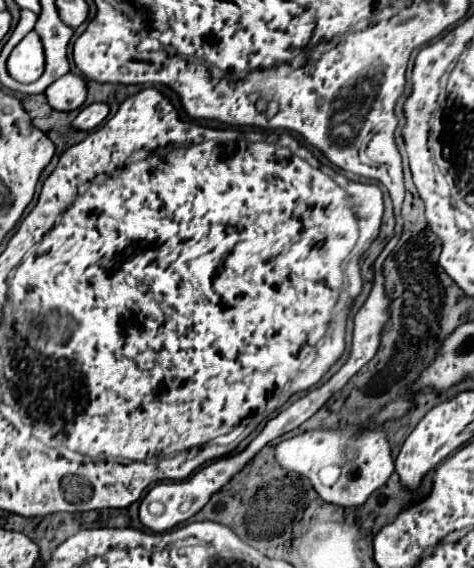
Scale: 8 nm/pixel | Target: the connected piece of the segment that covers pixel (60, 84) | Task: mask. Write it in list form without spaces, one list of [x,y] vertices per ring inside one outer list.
[[[64,74],[44,94],[54,110],[76,110],[86,100],[86,80],[78,74]]]

